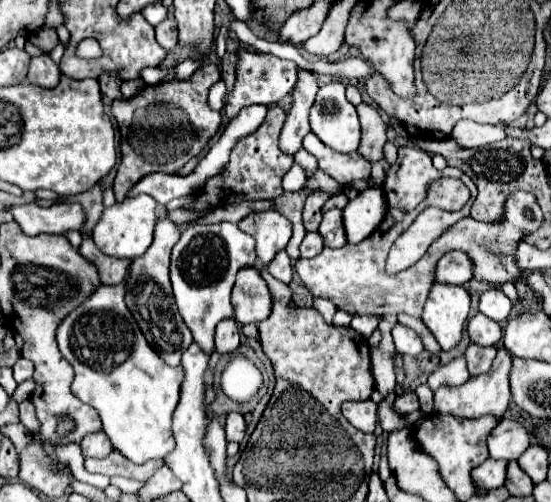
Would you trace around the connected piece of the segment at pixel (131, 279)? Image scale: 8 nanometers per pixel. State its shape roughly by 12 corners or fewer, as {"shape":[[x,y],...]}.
{"shape":[[159,209],[151,249],[125,275],[125,303],[149,345],[179,365],[191,331],[169,281],[179,225]]}

